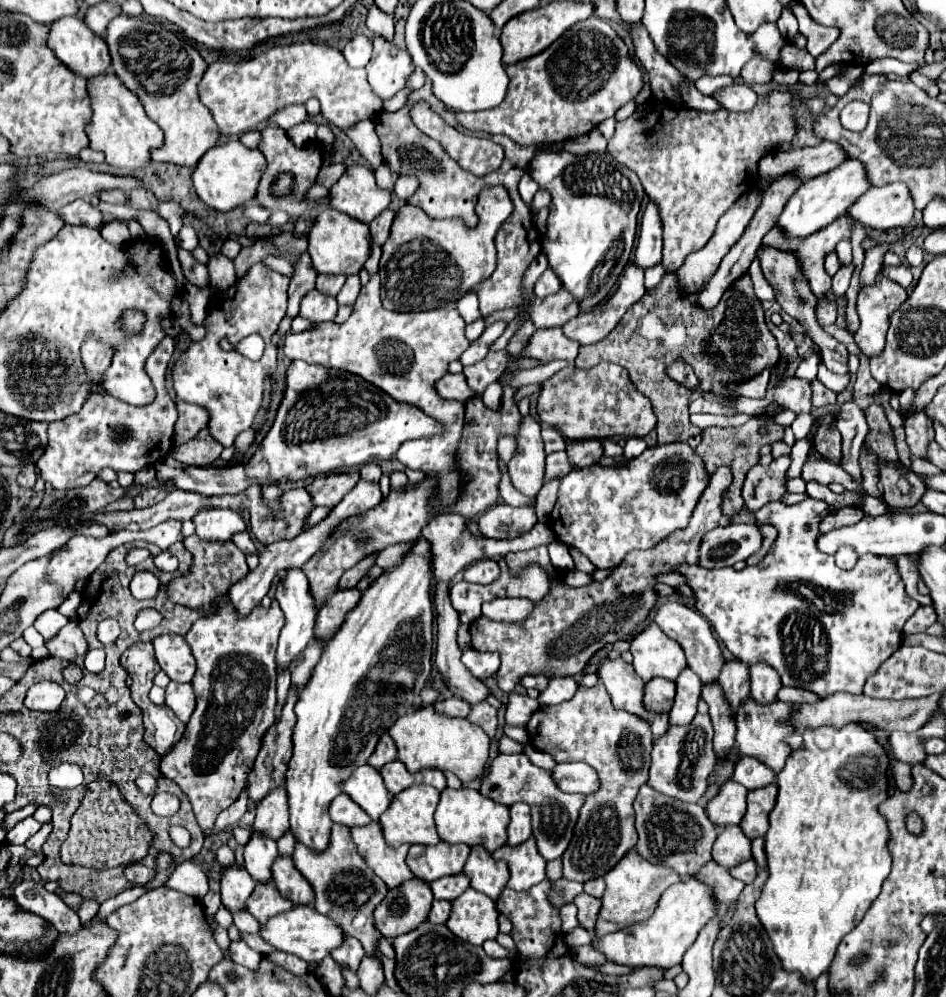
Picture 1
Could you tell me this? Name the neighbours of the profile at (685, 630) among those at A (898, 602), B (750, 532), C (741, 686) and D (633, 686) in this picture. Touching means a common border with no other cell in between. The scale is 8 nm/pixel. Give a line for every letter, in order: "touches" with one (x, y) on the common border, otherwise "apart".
A: touches (711, 628)
B: apart
C: touches (721, 670)
D: apart

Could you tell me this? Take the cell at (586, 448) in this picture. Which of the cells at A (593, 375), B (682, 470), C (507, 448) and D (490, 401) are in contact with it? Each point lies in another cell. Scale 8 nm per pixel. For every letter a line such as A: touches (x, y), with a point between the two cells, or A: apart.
A: touches (585, 440)
B: touches (584, 466)
C: apart
D: apart

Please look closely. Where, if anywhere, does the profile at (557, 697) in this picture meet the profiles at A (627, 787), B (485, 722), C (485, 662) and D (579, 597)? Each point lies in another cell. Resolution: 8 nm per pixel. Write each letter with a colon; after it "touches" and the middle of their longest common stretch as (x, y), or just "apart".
A: touches (562, 702)
B: apart
C: apart
D: touches (562, 677)

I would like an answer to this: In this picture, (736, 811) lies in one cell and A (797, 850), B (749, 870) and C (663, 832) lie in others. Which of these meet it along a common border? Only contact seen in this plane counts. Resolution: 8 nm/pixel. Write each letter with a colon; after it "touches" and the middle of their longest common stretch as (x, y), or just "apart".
A: apart
B: apart
C: touches (709, 817)

